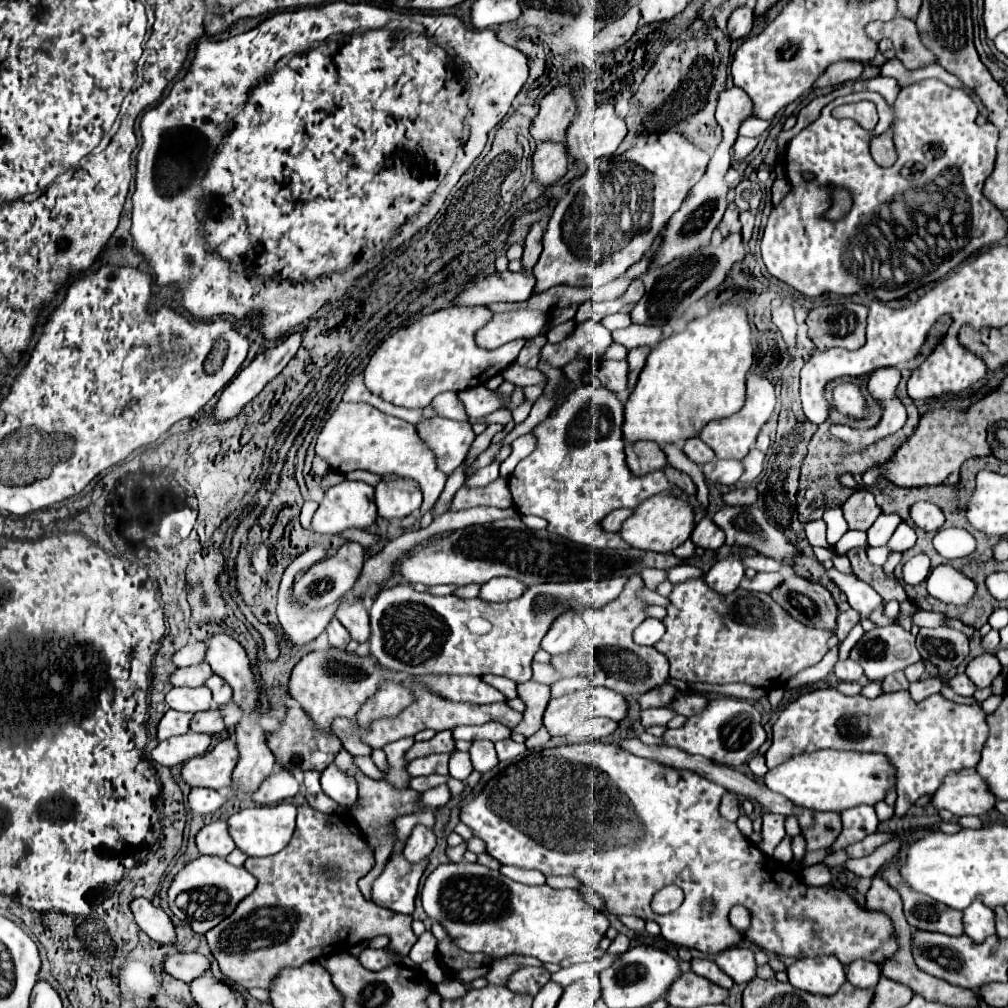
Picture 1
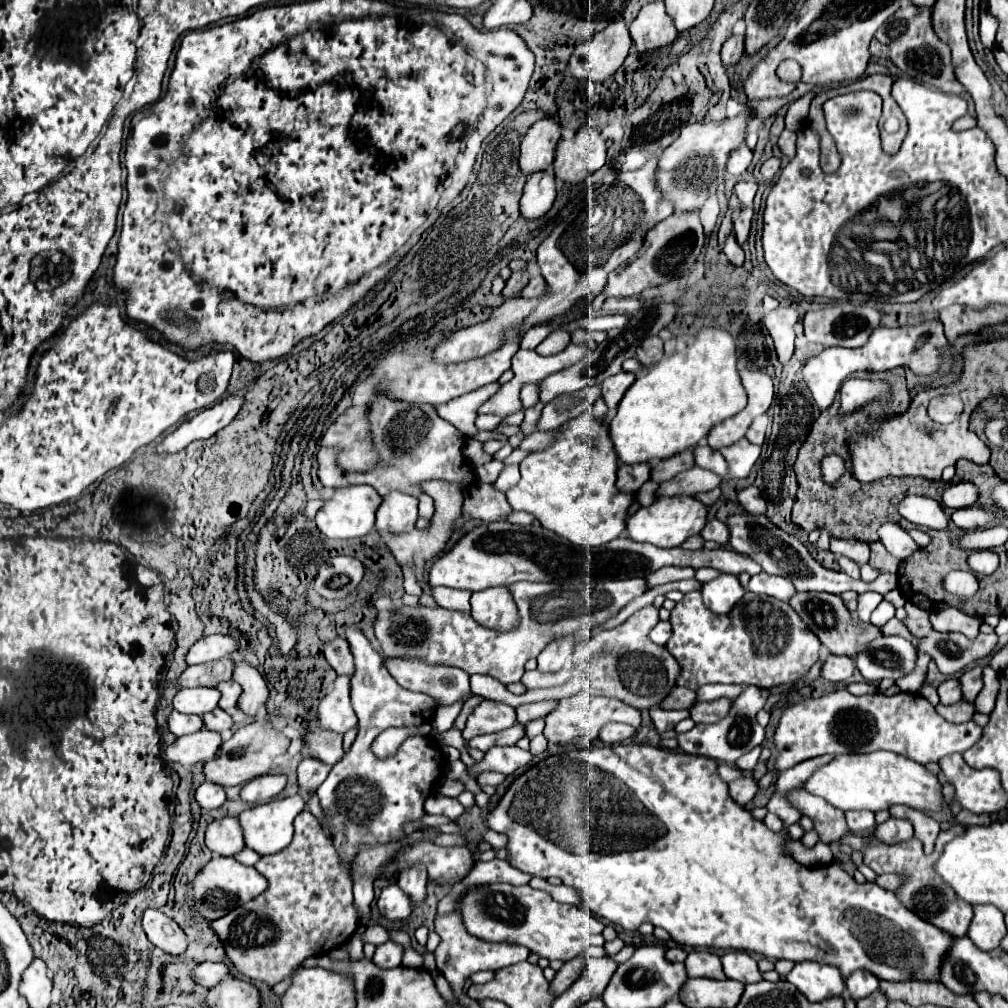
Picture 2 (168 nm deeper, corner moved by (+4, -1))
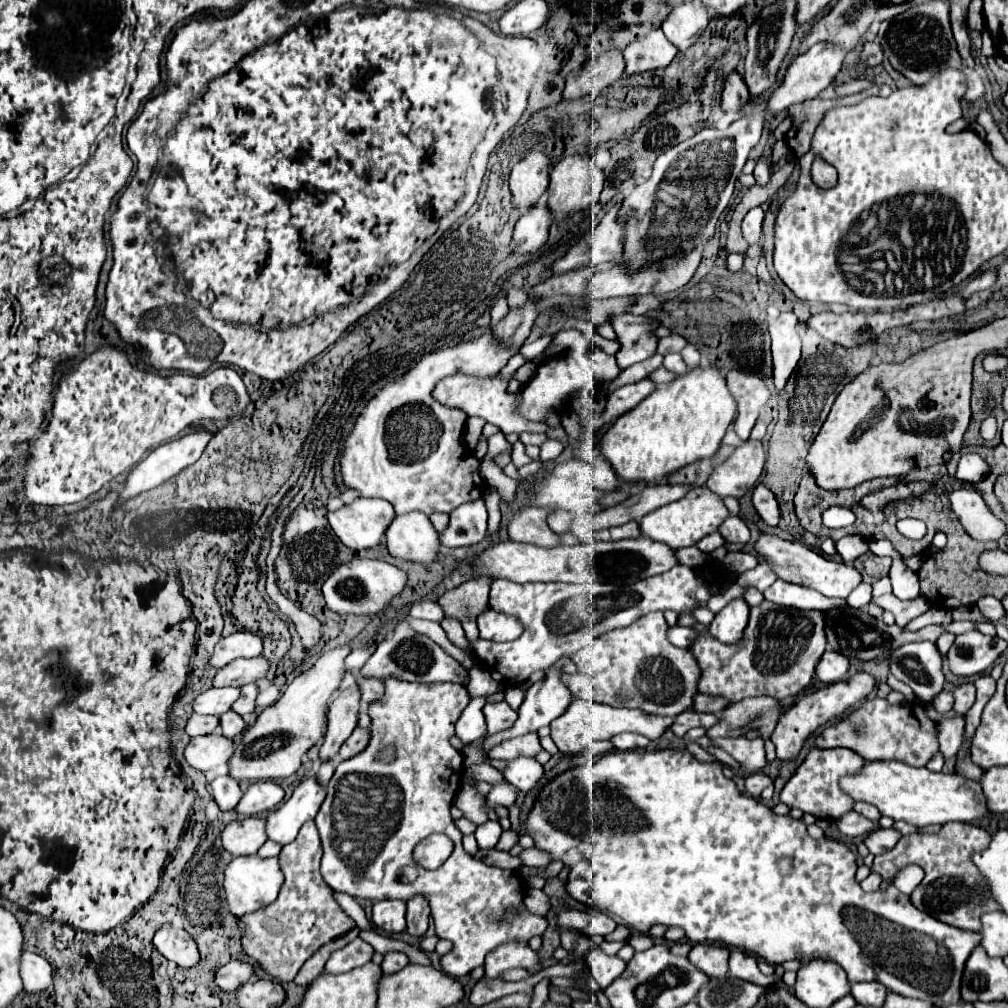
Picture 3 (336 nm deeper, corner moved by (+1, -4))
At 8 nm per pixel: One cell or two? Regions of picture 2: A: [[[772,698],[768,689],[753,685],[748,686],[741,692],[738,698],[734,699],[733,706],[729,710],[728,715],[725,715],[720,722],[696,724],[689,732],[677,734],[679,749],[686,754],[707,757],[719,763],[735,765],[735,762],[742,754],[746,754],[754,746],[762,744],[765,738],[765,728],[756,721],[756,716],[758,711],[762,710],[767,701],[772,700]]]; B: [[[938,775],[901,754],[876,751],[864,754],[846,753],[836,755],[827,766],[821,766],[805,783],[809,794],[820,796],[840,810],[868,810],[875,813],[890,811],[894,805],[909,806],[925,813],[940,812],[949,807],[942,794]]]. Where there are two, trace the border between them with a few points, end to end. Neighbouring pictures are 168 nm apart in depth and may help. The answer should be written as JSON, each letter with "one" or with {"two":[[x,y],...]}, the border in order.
{"A":"one","B":"one"}

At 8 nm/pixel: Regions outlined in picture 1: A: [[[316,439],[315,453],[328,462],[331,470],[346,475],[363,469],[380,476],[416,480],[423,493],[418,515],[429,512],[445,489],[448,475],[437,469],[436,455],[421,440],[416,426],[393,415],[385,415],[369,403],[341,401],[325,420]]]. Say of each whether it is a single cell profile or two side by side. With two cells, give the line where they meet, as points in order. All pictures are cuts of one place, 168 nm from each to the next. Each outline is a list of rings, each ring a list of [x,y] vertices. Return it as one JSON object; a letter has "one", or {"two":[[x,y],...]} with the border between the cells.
{"A":"one"}

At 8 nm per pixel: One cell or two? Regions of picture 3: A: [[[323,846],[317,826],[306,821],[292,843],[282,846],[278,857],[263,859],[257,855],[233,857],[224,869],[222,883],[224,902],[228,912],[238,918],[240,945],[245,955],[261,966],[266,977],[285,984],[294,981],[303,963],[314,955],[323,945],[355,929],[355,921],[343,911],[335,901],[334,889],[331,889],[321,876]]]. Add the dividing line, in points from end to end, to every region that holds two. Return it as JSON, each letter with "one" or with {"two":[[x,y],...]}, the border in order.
{"A":{"two":[[278,857],[277,860],[283,879],[276,897],[256,911],[237,917]]}}

